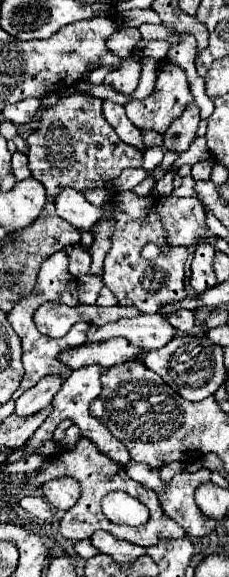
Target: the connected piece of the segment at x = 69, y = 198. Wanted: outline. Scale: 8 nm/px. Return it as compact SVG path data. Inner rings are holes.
M66 189L66 191L60 191L58 199L54 201L56 203L56 213L66 219L72 227L76 229L82 229L82 239L80 239L80 245L82 247L90 247L92 245L92 233L90 233L90 227L104 215L104 212L111 209L114 204L108 203L102 207L94 207L92 203L86 201L86 197L74 189Z

